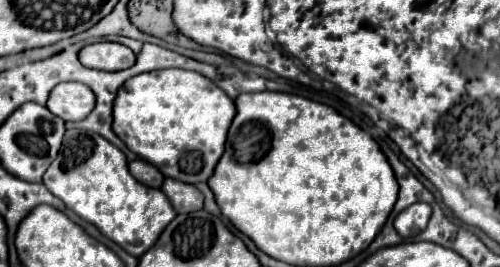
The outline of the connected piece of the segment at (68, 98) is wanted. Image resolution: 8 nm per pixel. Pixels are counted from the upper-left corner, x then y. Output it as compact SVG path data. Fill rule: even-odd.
M61 83L57 85L47 101L47 109L63 121L81 121L95 107L95 95L87 85Z

